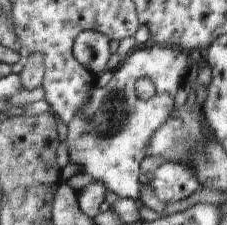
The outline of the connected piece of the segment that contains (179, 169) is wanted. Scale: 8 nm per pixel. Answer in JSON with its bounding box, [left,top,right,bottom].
[149,162,199,204]

